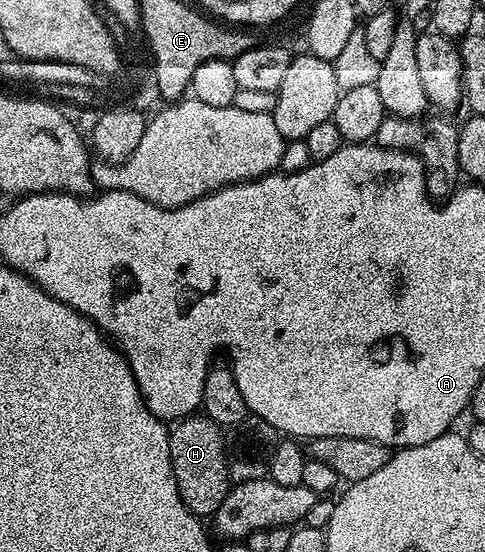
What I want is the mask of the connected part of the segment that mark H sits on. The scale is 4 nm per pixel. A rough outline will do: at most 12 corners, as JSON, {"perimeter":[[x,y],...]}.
{"perimeter":[[201,412],[169,426],[179,496],[202,520],[231,485],[222,427]]}

